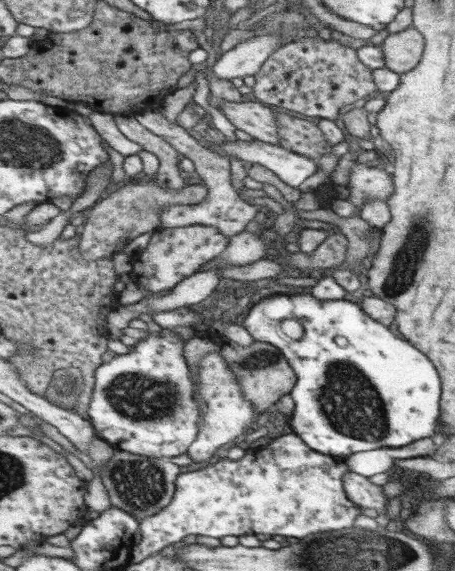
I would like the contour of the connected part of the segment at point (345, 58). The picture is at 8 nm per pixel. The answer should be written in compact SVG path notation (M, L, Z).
M320 37L303 38L285 44L269 58L267 63L264 63L262 70L255 77L257 82L252 98L263 104L280 107L282 110L321 117L323 120L326 118L336 121L342 117L343 107L355 105L367 97L375 99L382 95L376 82L374 69L361 61L358 49L339 42L335 37L330 40L323 40Z

